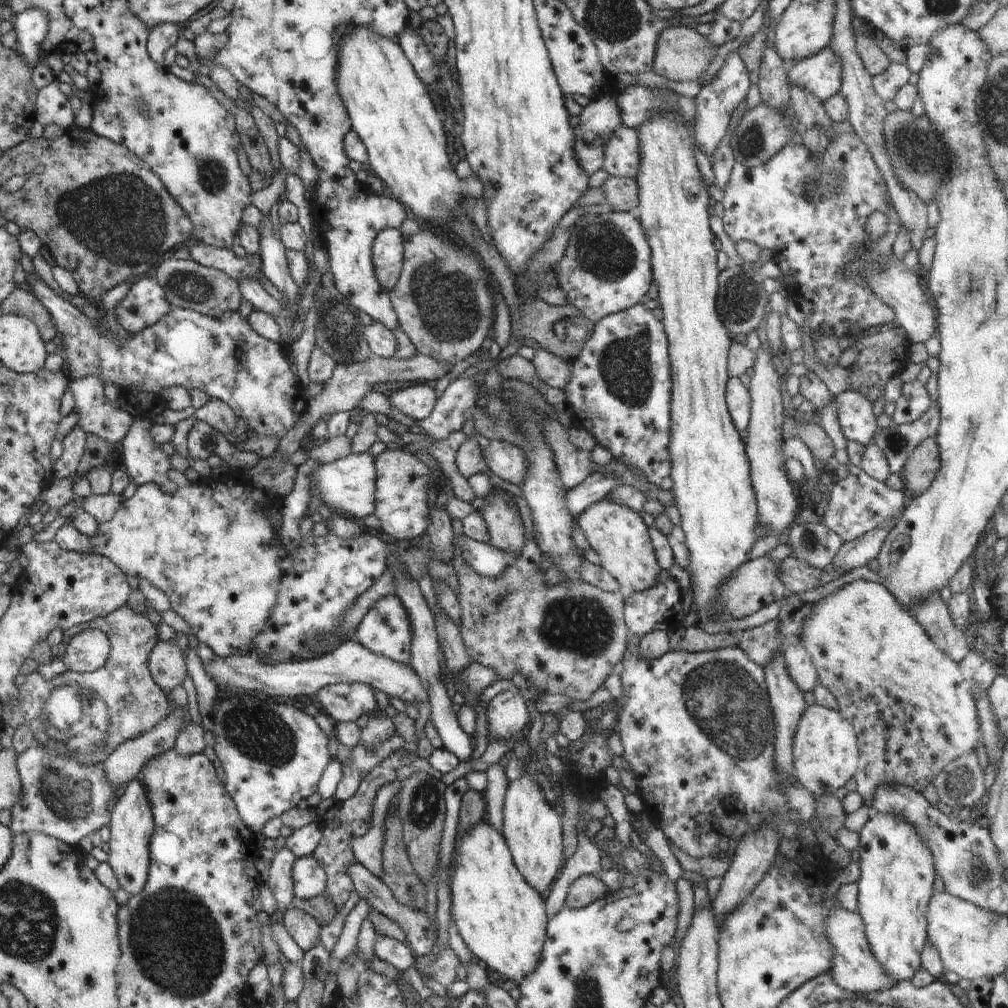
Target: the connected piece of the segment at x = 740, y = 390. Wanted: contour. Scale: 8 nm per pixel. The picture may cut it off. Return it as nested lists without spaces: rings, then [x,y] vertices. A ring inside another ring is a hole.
[[[738,377],[727,380],[725,401],[734,426],[744,434],[751,417],[751,396],[749,388]]]

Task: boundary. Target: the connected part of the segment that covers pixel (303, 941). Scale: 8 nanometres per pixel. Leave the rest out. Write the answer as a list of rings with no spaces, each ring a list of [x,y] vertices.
[[[290,908],[283,914],[283,923],[294,942],[306,952],[319,938],[319,924],[302,909]]]

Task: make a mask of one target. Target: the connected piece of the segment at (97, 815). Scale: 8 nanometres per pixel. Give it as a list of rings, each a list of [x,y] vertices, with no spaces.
[[[35,744],[18,754],[17,769],[21,791],[16,810],[7,827],[13,835],[42,833],[74,845],[84,836],[109,826],[116,790],[99,765],[82,764],[72,755],[56,756],[44,745]]]

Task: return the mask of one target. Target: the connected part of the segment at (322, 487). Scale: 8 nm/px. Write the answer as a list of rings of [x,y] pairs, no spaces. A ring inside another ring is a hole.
[[[366,451],[365,453],[352,452],[347,457],[333,463],[316,465],[311,474],[311,489],[315,497],[313,500],[322,499],[330,512],[336,511],[362,522],[368,514],[374,514],[375,511],[376,471],[374,461],[375,456]]]

